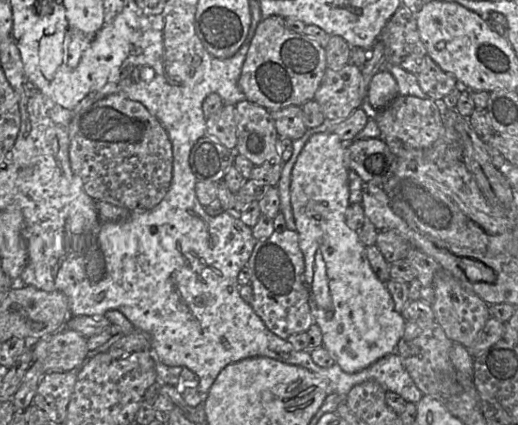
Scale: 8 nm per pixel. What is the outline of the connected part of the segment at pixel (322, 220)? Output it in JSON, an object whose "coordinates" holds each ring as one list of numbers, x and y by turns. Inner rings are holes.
{"coordinates":[[331,132,313,134,299,153,291,172,290,202,304,255,308,304,315,323,322,333,322,346,346,373,359,372,384,356,396,353,404,334,406,320,395,310,386,284,371,268,364,246,356,231,346,224,349,204,349,168,345,165,346,143]]}

